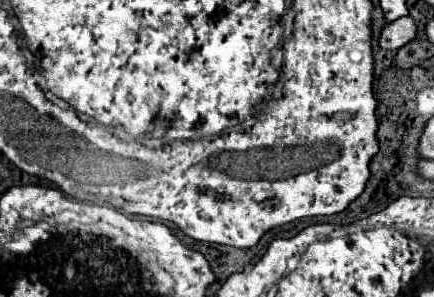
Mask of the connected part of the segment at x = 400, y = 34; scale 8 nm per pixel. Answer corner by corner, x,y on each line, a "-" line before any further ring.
403,16
395,22
389,22
383,30
381,30
381,38
379,38
379,46
383,50
399,50
405,44
413,42
417,38
417,24
411,16

